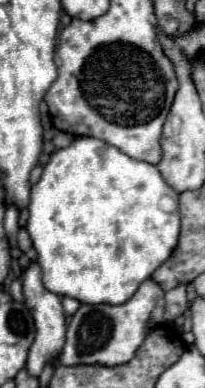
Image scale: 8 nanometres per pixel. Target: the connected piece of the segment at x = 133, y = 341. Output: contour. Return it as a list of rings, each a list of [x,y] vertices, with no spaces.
[[[146,279],[130,301],[122,305],[80,305],[68,325],[66,343],[58,363],[62,365],[122,365],[128,363],[154,325],[162,323],[164,291],[154,279]]]

